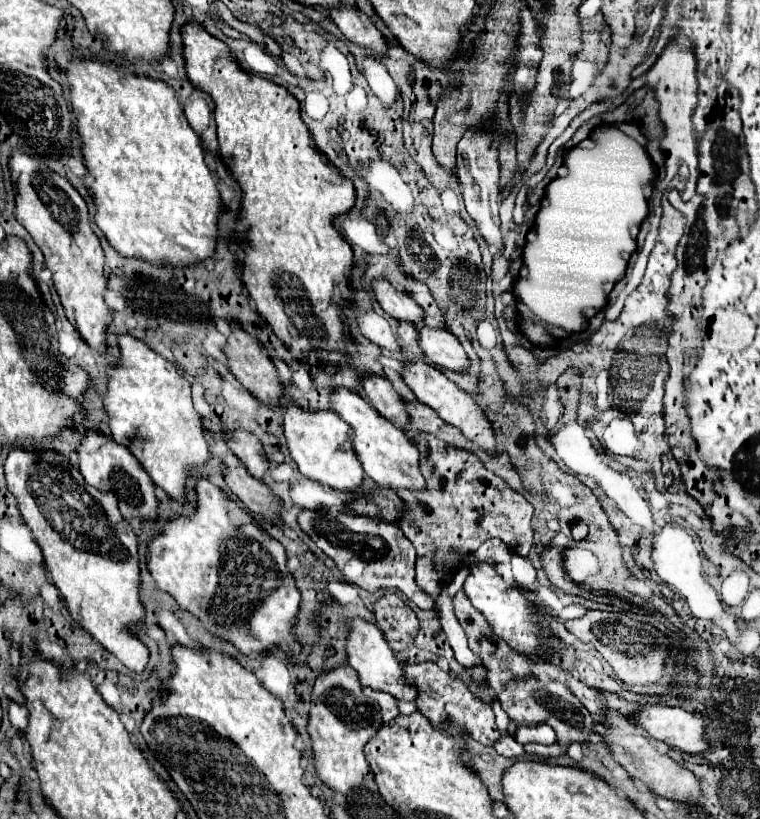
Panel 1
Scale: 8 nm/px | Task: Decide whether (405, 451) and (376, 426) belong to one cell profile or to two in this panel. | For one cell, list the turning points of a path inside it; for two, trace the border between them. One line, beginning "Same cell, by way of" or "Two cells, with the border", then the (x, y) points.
Same cell, by way of (389, 449)

